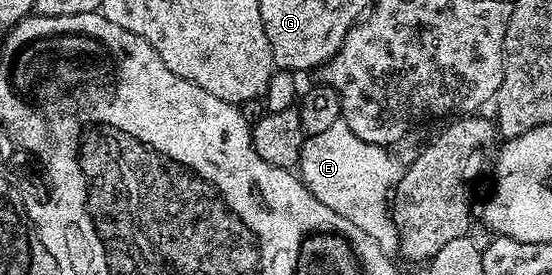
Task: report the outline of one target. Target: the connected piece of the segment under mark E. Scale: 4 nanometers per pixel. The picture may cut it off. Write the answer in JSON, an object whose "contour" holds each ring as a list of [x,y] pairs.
{"contour":[[[340,121],[317,136],[304,138],[297,174],[317,201],[329,205],[333,213],[341,213],[341,216],[353,221],[353,225],[369,233],[369,237],[381,245],[384,253],[394,256],[399,251],[399,231],[395,227],[395,218],[391,216],[392,204],[389,200],[401,181],[405,167],[391,154],[386,147],[361,141],[349,125]]]}

